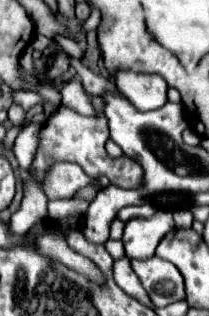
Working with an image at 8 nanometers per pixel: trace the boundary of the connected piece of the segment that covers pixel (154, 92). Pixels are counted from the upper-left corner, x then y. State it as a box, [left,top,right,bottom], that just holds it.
[115,70,167,112]

